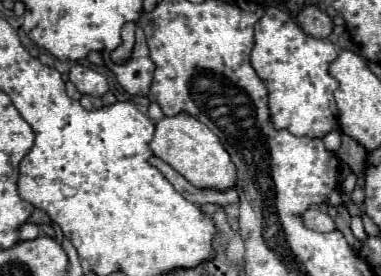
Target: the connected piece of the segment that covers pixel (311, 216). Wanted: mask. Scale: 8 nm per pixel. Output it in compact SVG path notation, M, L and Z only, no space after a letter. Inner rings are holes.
M309 208L309 210L305 210L305 212L301 214L301 218L303 218L303 224L305 224L307 228L315 230L315 232L329 232L329 230L335 230L333 220L331 220L325 212L321 212L321 210Z

